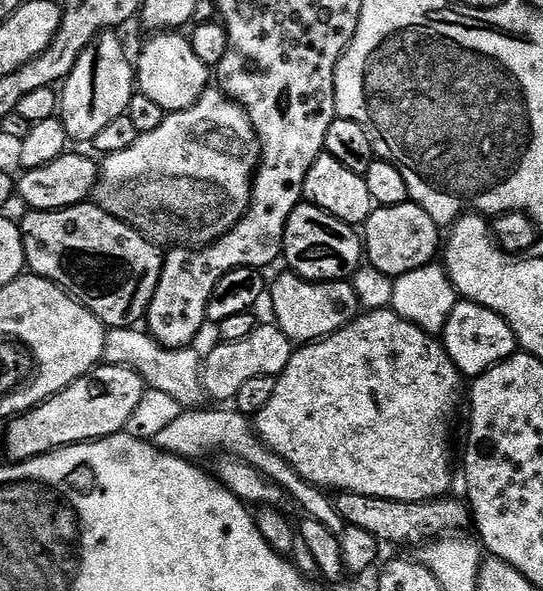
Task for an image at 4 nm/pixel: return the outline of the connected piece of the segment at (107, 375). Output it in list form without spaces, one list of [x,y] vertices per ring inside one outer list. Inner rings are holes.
[[[101,363],[89,375],[74,381],[56,396],[7,421],[9,456],[7,459],[12,462],[33,460],[35,456],[45,456],[47,452],[67,448],[69,444],[87,444],[89,440],[101,440],[107,436],[123,433],[134,410],[138,410],[138,402],[142,402],[145,391],[144,379],[134,370],[126,366]]]

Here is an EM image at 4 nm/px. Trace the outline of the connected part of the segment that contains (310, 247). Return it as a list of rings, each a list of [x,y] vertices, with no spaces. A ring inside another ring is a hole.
[[[307,202],[293,208],[284,231],[282,260],[295,275],[313,282],[344,282],[359,271],[365,256],[361,233],[353,225]]]

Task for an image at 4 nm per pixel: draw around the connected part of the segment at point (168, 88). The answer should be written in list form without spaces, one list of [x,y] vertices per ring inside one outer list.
[[[164,30],[152,34],[144,44],[140,57],[134,60],[134,75],[139,95],[150,98],[157,106],[162,106],[165,114],[184,111],[194,106],[202,94],[210,87],[210,69],[194,54],[194,46],[187,35],[176,30]]]

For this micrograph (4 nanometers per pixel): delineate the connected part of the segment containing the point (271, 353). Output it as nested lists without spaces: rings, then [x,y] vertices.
[[[268,322],[268,324],[261,323],[253,332],[246,334],[246,338],[241,340],[226,340],[217,343],[217,348],[212,348],[202,360],[202,367],[200,369],[200,377],[202,378],[202,386],[205,393],[209,397],[212,396],[216,400],[235,401],[237,397],[244,391],[243,388],[247,386],[251,380],[260,380],[263,376],[272,376],[271,378],[279,377],[281,372],[286,370],[286,366],[290,362],[294,351],[294,342],[288,337],[281,328],[276,327],[275,323]]]

